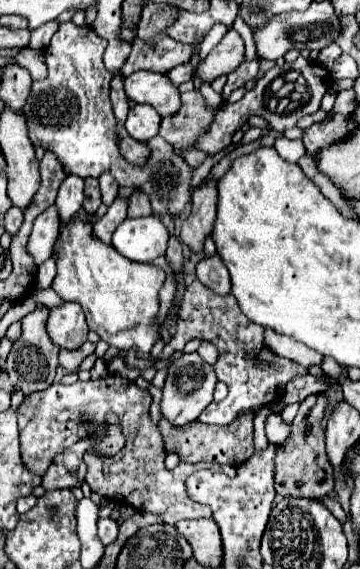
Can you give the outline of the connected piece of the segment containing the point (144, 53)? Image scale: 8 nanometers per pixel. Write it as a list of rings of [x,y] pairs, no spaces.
[[[136,37],[132,43],[132,53],[122,67],[122,73],[130,75],[138,69],[166,73],[176,65],[188,63],[192,59],[192,53],[194,53],[192,45],[178,43],[170,37],[154,39],[154,47],[148,47],[142,39]]]

